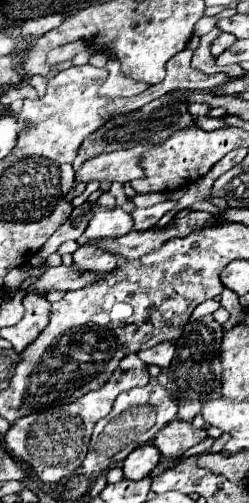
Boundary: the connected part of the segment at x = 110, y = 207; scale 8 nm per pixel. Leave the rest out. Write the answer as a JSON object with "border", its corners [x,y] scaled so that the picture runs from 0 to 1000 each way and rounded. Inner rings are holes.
{"border":[[[422,382],[382,406],[373,406],[373,433],[333,461],[333,469],[309,477],[317,489],[349,485],[357,477],[398,473],[478,473],[526,461],[534,437],[526,429],[462,402],[446,382]]]}

